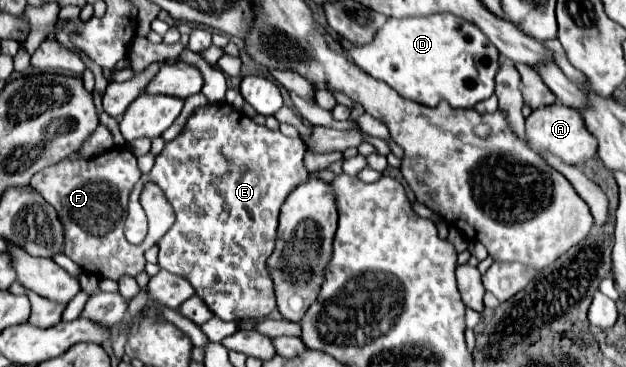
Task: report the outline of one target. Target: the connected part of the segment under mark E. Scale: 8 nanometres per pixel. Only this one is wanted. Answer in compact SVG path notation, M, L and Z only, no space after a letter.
M217 102L195 108L181 134L167 142L163 152L155 158L153 170L143 174L133 186L124 224L125 237L133 244L140 244L145 239L148 225L145 212L139 204L139 194L145 182L159 184L175 210L175 224L157 242L159 266L187 278L193 284L197 296L221 320L267 318L275 308L275 292L265 262L275 248L281 204L299 184L309 178L303 158L305 148L301 138L287 138L279 130L259 126L229 104Z

